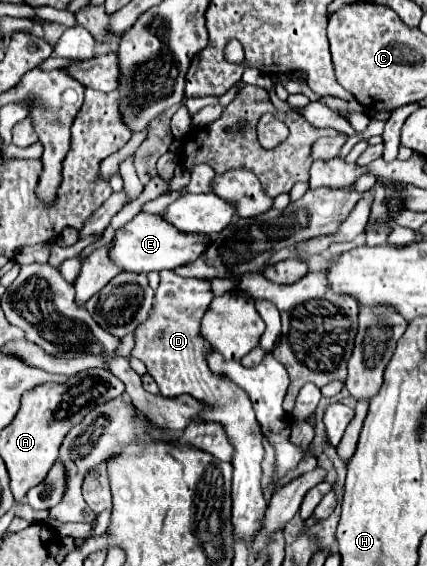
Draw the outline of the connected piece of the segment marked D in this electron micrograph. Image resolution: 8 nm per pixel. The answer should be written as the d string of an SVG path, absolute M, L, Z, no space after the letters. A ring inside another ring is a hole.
M161 271L159 275L161 275L161 283L155 291L153 313L145 323L137 327L135 347L131 355L145 363L147 371L157 381L163 397L177 397L183 393L193 395L195 399L203 401L209 407L201 419L217 421L225 427L227 437L235 447L235 457L231 461L233 463L233 491L231 491L233 539L235 543L245 541L245 545L251 545L255 533L259 531L267 507L261 491L261 477L263 477L261 461L265 457L263 433L259 429L247 393L239 389L233 381L213 375L203 357L203 353L211 349L209 343L199 333L199 323L203 319L203 313L207 311L213 299L209 283L203 279L179 277L175 275L175 271Z

